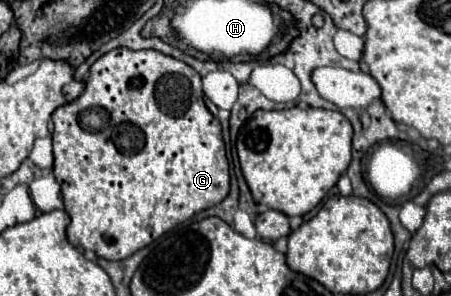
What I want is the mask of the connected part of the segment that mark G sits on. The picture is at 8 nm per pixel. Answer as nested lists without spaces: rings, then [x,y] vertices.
[[[118,47],[100,57],[92,69],[90,69],[90,79],[86,83],[86,91],[56,109],[52,115],[54,131],[52,131],[52,143],[54,143],[54,177],[62,187],[62,197],[66,205],[66,213],[70,215],[70,225],[68,225],[68,241],[78,247],[78,249],[90,249],[98,257],[110,259],[110,261],[120,261],[142,247],[150,245],[158,237],[162,237],[166,231],[174,229],[182,221],[190,219],[194,213],[208,209],[212,205],[218,205],[220,201],[226,199],[230,191],[230,175],[228,175],[228,159],[226,159],[226,149],[224,149],[224,139],[220,131],[220,121],[206,109],[204,97],[202,97],[202,77],[198,71],[194,71],[190,65],[184,61],[178,61],[174,57],[168,57],[160,51],[154,49],[142,49],[142,51],[132,51],[128,47]]]

